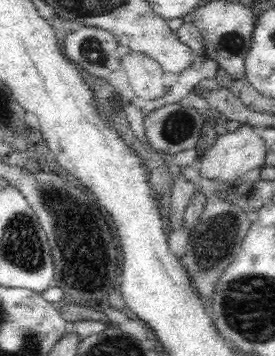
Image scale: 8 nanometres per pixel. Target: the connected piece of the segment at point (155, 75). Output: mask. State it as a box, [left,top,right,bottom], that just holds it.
[121,48,165,103]

